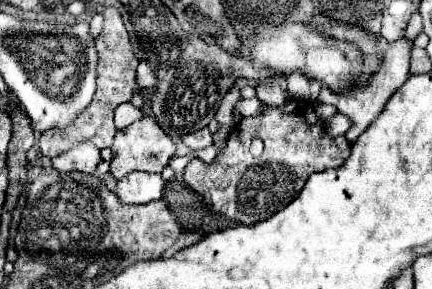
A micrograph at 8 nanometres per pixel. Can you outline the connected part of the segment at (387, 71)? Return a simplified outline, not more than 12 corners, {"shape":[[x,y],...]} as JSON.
{"shape":[[390,43],[384,67],[348,93],[322,85],[318,101],[352,119],[348,141],[380,115],[410,77],[410,45]]}

